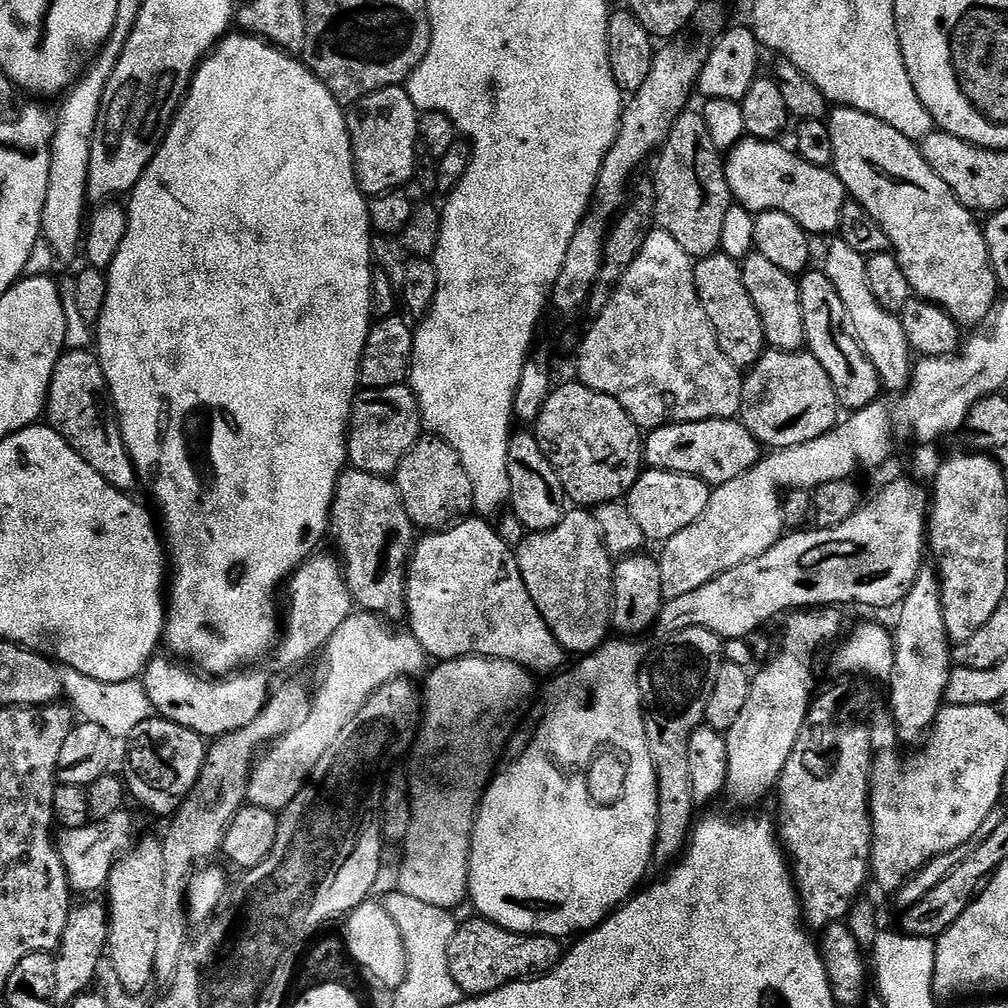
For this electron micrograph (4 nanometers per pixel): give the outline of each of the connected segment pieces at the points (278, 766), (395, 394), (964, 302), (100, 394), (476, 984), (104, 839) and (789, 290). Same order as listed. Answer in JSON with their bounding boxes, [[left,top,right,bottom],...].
[[248,610,430,810],[348,384,421,477],[826,106,998,326],[46,350,138,493],[450,918,561,997],[59,810,134,894],[742,251,806,352]]

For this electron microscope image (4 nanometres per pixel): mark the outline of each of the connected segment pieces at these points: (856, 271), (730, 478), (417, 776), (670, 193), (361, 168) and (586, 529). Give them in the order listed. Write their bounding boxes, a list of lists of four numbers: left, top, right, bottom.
[[822,242,914,394],[644,418,762,486],[398,656,533,910],[654,110,734,258],[347,87,421,197],[514,511,614,654]]

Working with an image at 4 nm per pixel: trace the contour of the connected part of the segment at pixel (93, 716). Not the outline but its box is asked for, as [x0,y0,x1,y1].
[59,665,154,740]

